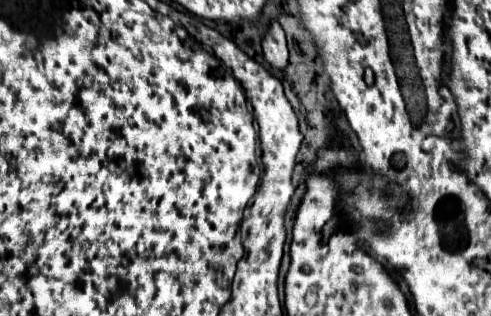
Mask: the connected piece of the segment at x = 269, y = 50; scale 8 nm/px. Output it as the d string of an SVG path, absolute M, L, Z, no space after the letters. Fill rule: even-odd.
M272 20L266 36L262 38L262 50L264 58L278 70L282 70L288 64L288 48L286 48L286 36L282 26Z

